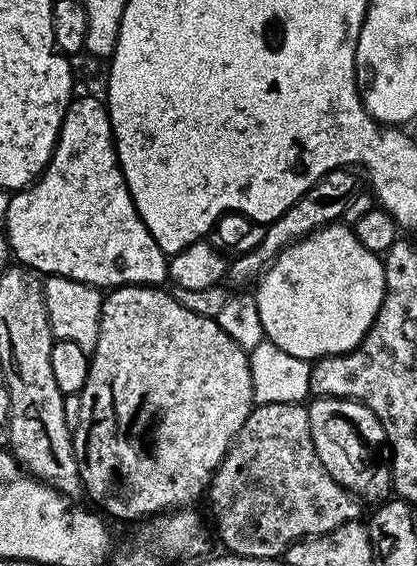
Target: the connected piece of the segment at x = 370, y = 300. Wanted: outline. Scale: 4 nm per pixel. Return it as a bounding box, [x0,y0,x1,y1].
[252,222,386,361]

